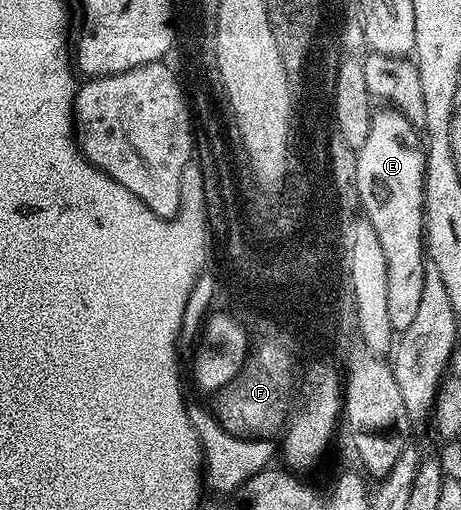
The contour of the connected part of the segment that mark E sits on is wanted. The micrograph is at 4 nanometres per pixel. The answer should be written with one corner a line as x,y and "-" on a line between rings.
378,109
371,112
372,127
369,137
356,151
356,191
363,218
378,233
382,253
386,253
386,310
393,332
405,331
414,321
418,300
422,298
422,277
426,262
426,224
424,222
424,177
426,174
426,151
422,139
416,136
417,128
401,111

